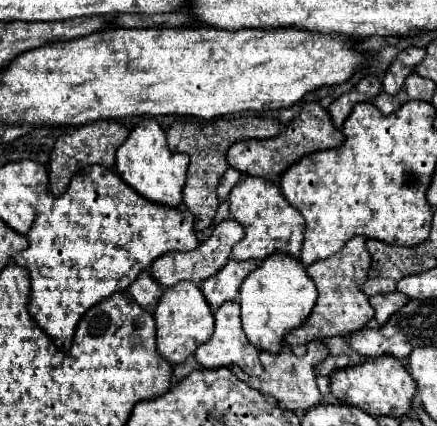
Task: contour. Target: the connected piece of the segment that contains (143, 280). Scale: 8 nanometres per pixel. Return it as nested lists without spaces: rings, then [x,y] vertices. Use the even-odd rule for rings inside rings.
[[[142,271],[142,275],[138,275],[138,279],[130,285],[128,293],[144,311],[152,313],[156,309],[158,299],[162,297],[162,287],[156,283],[156,279],[148,271]]]

